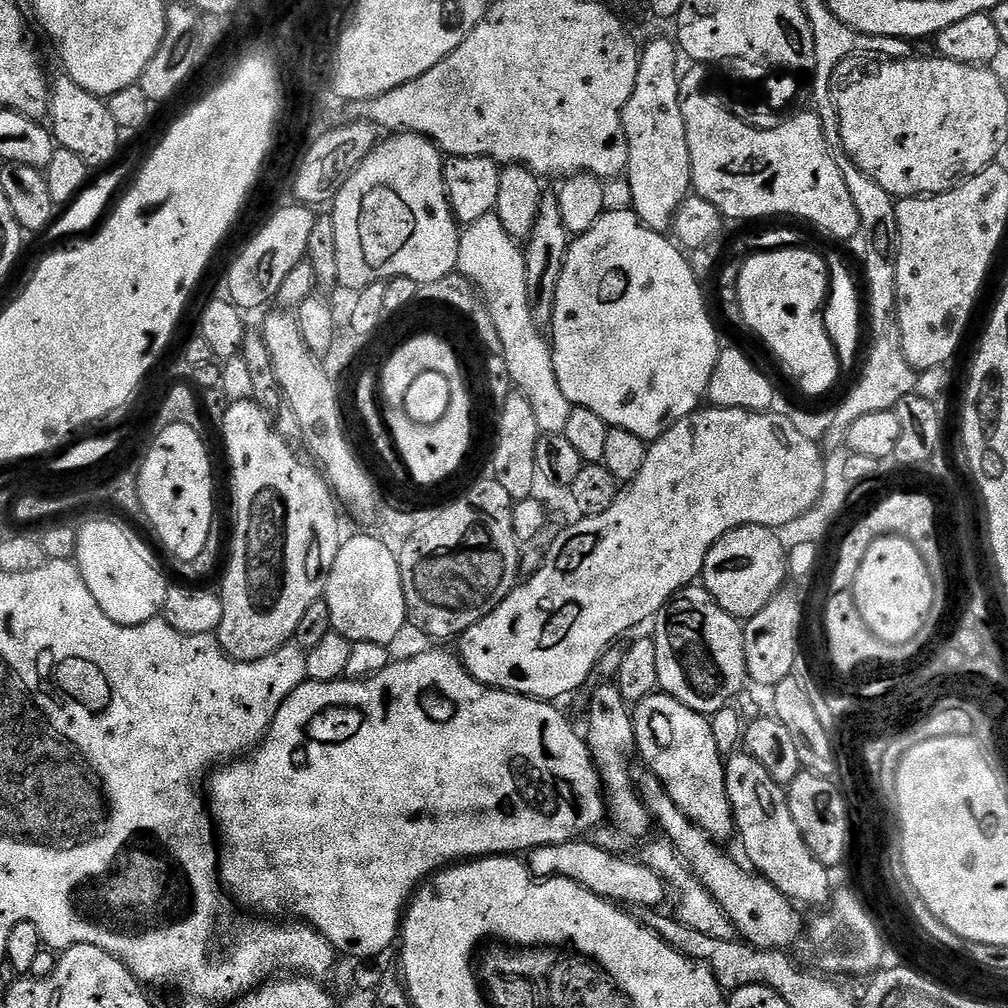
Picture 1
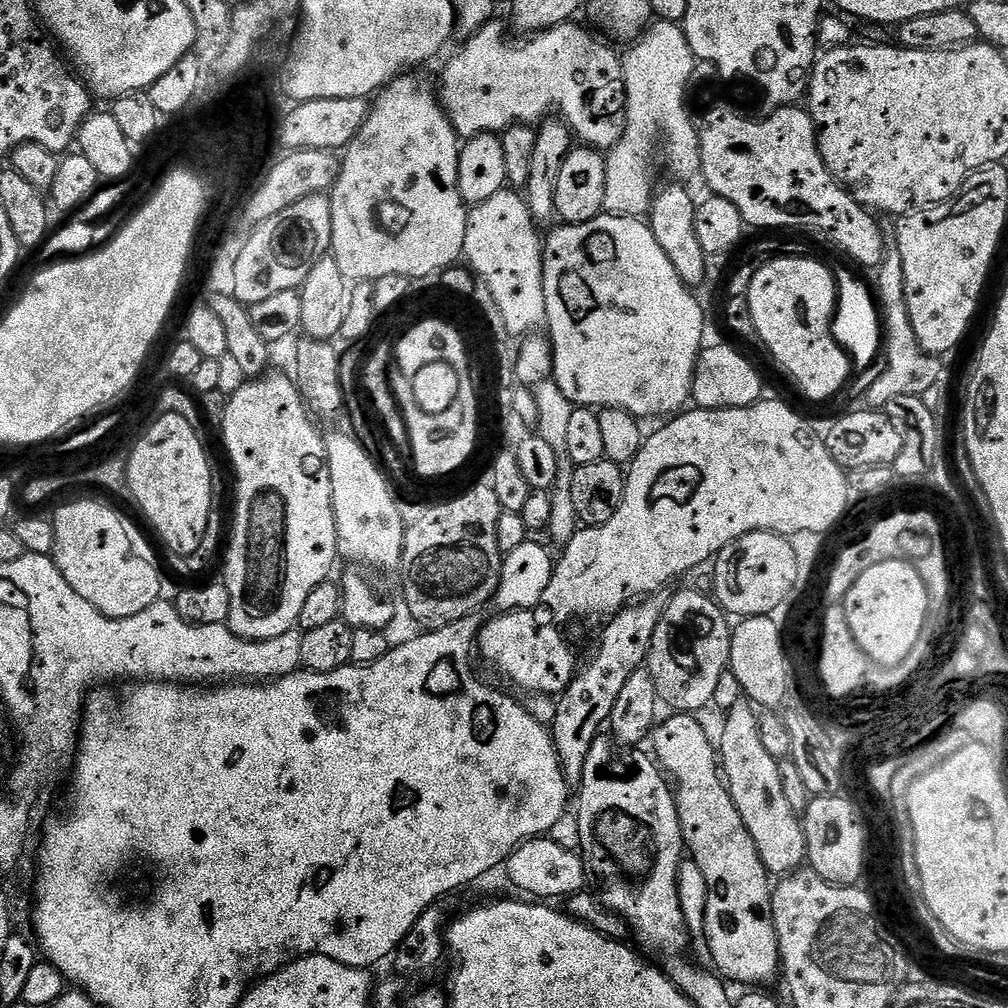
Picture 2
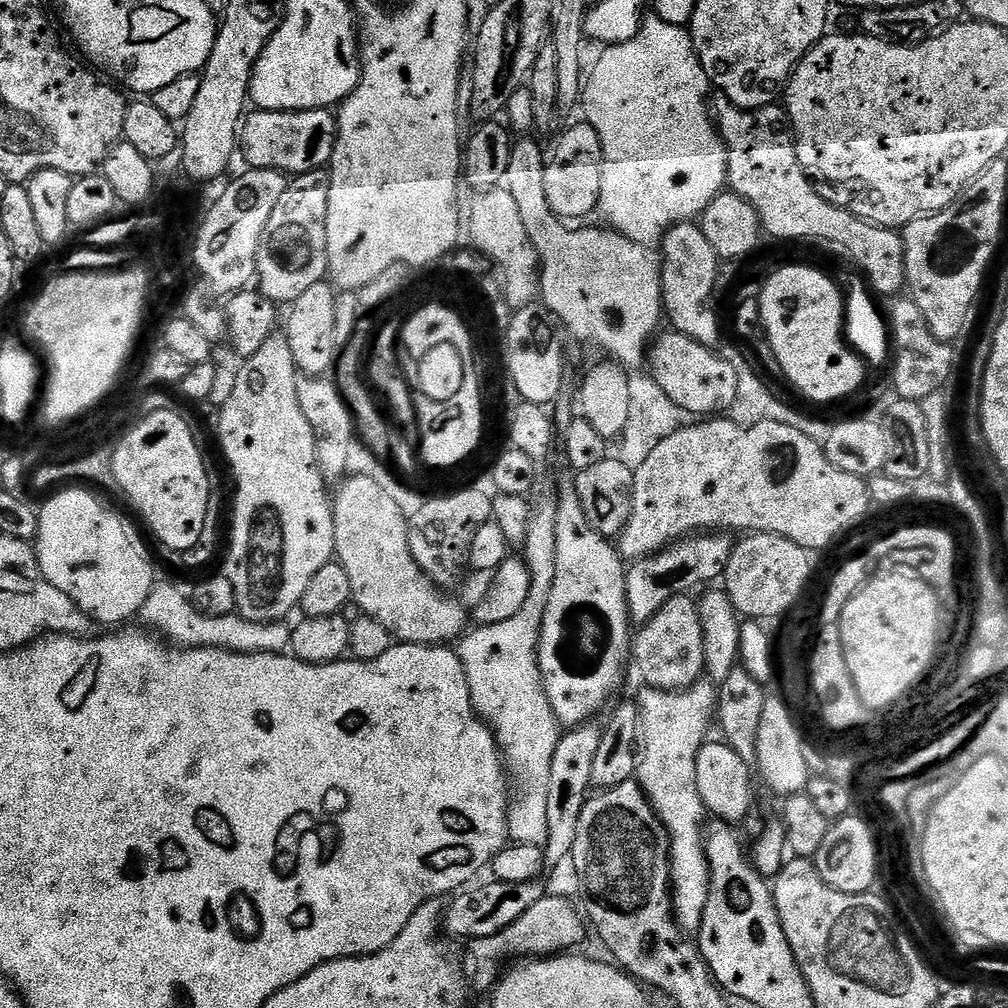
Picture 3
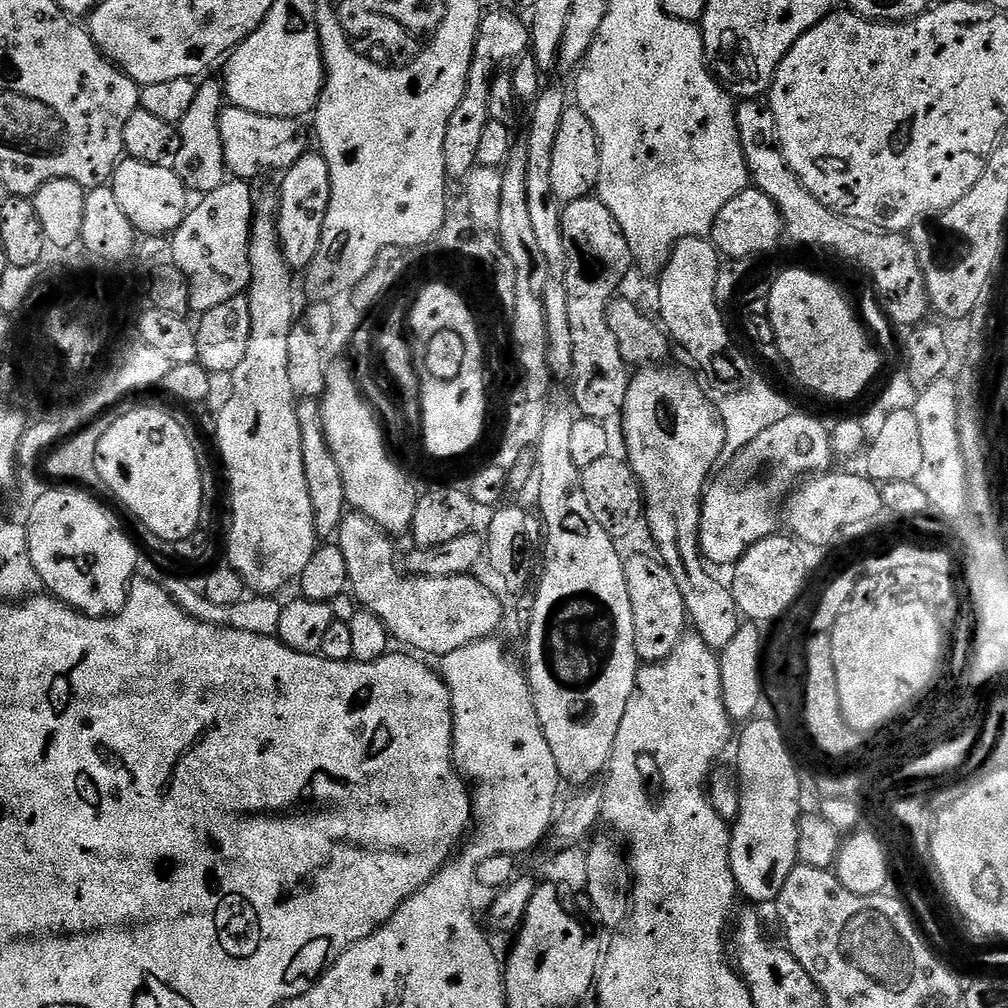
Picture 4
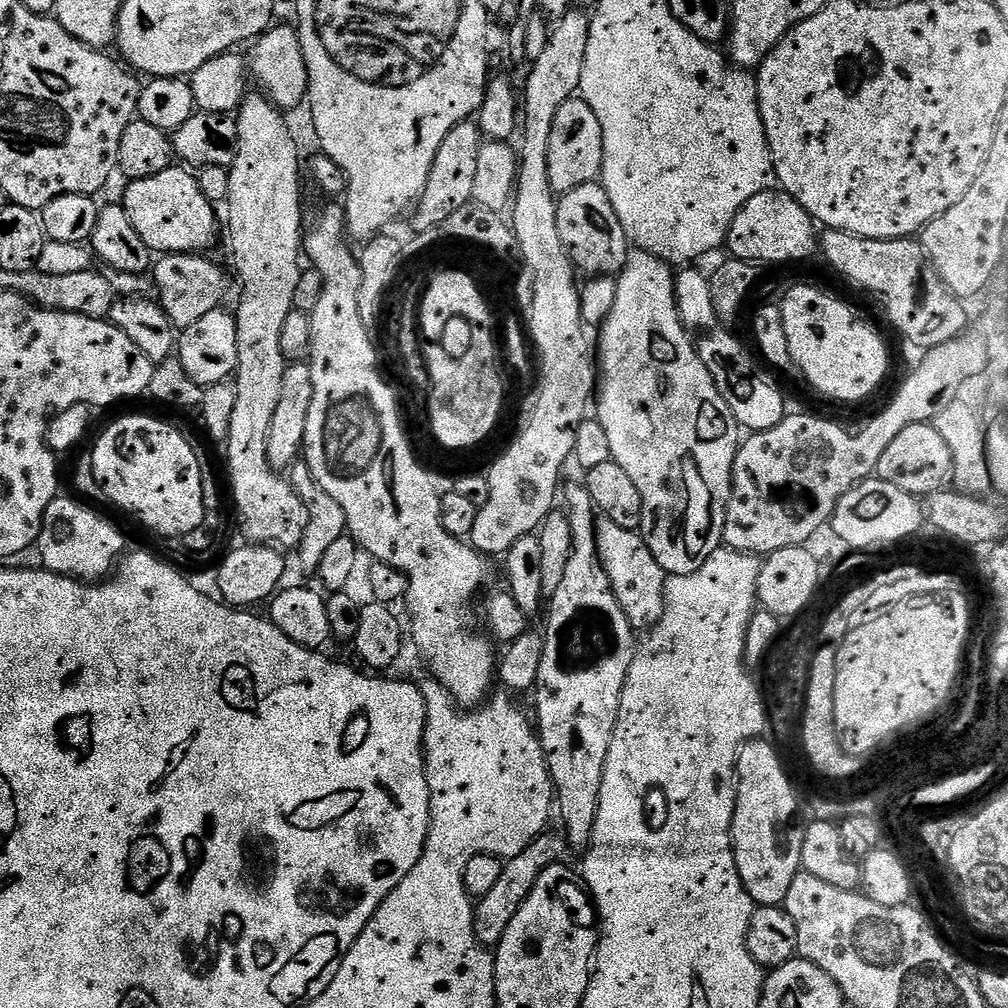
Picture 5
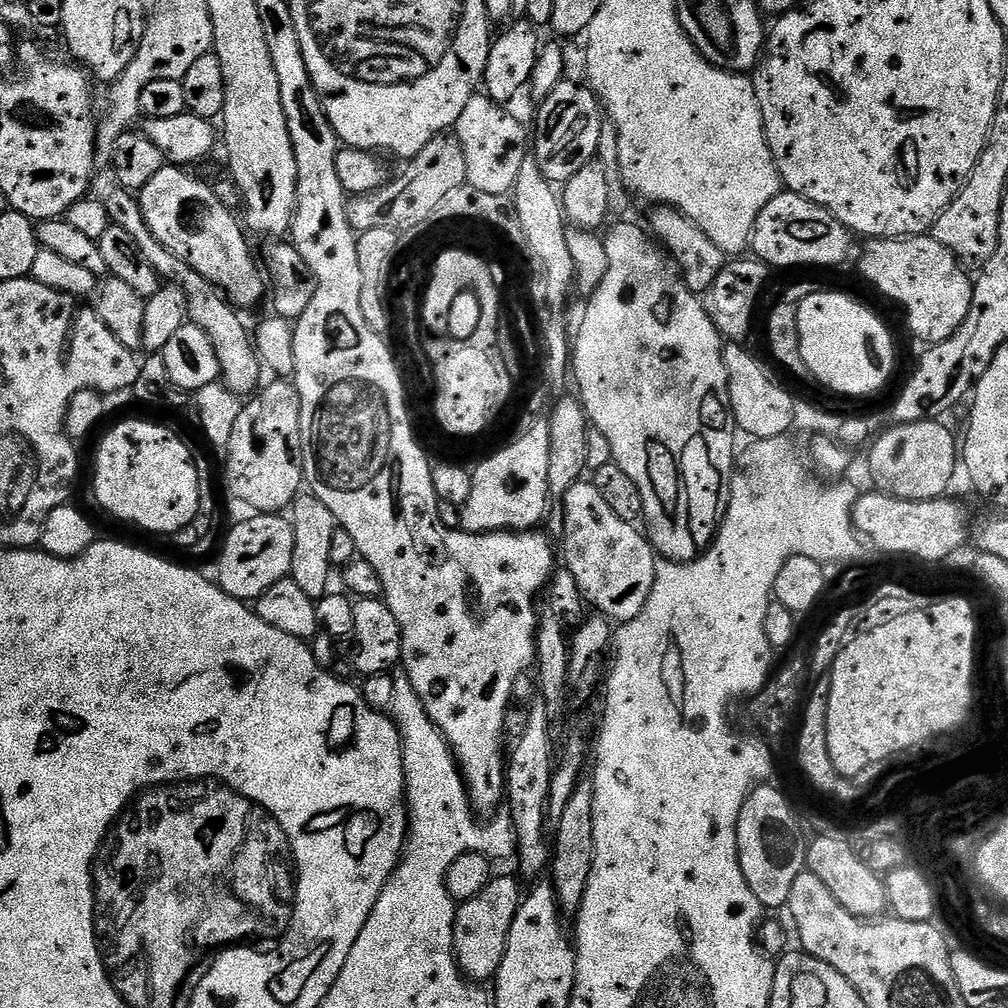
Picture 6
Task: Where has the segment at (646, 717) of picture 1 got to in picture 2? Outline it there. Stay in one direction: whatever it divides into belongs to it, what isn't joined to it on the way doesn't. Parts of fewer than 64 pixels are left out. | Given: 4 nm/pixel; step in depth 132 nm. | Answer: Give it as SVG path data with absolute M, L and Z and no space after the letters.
M672 714L669 720L661 719L650 736L651 751L661 769L674 781L684 847L690 860L692 856L700 867L700 876L708 887L708 897L704 900L704 936L716 963L715 971L733 985L764 986L760 984L770 983L782 972L772 921L774 884L762 858L758 858L758 846L734 804L725 778L718 771L713 737L711 740L696 720L699 719L692 714Z

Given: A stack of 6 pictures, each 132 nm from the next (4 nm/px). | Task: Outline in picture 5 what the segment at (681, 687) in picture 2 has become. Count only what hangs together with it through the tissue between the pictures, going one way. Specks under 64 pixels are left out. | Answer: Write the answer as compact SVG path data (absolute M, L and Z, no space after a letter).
M600 518L595 521L596 526L596 555L600 559L600 565L604 568L604 574L626 618L632 623L633 629L651 629L653 624L660 621L660 615L664 609L664 582L666 573L662 566L650 554L643 536L639 531L622 526L614 526L614 522Z

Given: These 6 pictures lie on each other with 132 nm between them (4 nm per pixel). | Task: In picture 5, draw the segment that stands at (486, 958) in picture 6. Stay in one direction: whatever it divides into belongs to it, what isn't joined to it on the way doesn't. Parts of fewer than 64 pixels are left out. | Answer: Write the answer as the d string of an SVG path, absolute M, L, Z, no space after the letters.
M560 834L548 835L537 836L534 842L530 842L530 846L526 846L526 850L522 850L522 854L507 861L502 870L502 878L498 878L497 884L490 889L490 894L479 897L474 908L476 913L474 930L480 944L485 946L499 944L502 934L506 934L506 926L510 926L510 918L518 914L522 902L526 902L526 894L534 890L534 882L538 882L538 874L542 874L542 870L550 867L551 864L561 863L565 859L563 857L564 848L566 849L565 837Z

